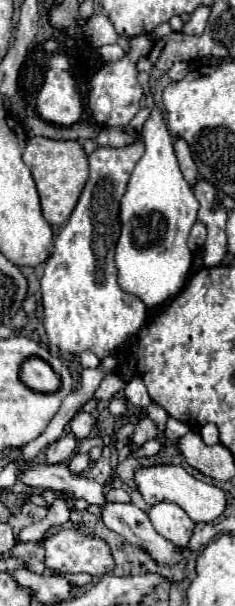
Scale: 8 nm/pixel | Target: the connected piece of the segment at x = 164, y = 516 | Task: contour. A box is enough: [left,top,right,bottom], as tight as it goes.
[148,503,196,547]

